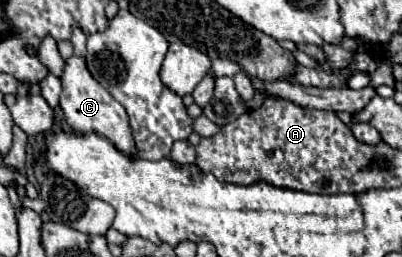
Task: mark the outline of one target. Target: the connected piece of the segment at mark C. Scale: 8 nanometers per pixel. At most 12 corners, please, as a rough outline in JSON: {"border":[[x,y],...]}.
{"border":[[65,59],[59,105],[77,133],[107,137],[135,155],[119,101],[89,73]]}

